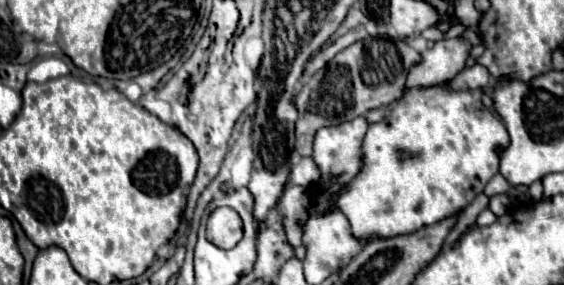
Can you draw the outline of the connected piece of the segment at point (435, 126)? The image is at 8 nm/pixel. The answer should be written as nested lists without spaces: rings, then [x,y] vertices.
[[[466,27],[460,37],[436,41],[432,49],[422,53],[422,61],[410,69],[408,89],[402,99],[390,105],[390,117],[384,117],[380,123],[370,125],[362,151],[364,167],[354,177],[354,183],[346,193],[338,193],[336,207],[350,219],[354,235],[360,239],[404,235],[416,231],[422,225],[438,223],[454,211],[466,209],[472,199],[482,193],[484,185],[498,173],[500,151],[508,147],[510,137],[504,123],[492,115],[480,101],[480,93],[474,91],[450,91],[444,87],[458,71],[464,69],[464,63],[470,55],[470,49],[480,43],[478,27]]]

